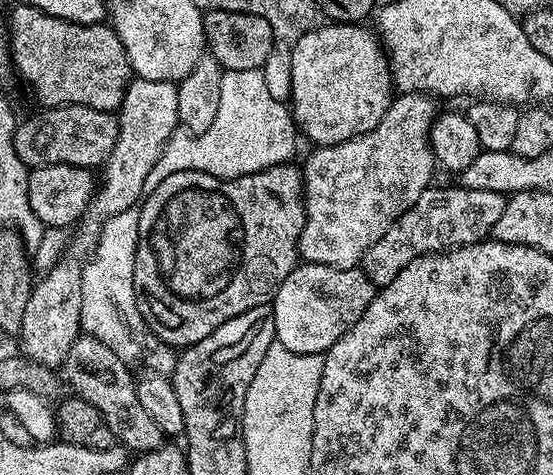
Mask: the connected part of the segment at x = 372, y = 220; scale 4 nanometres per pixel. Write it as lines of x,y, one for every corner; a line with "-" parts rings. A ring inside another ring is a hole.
402,93
396,96
390,107
385,111
385,115
381,119
381,123
377,123
377,127
373,127
373,131
365,131
365,135
354,137
348,141
342,141
336,145
321,145
312,148
311,154
307,157
307,162
302,162
301,172
303,174
303,206
307,212
305,219
305,227
301,231
301,239
299,240
299,256
304,262
312,265
328,265
329,267
337,267
338,269
354,269
360,264
365,255
365,251
373,243
377,243
377,239
381,239
385,235
385,231
389,231
389,227
393,227
393,223
397,219
401,219
401,215
405,215
405,211
409,211
417,203
417,199
421,199
421,195
432,184
431,176
437,170
437,162
435,156
431,154
431,125
435,122
437,116
436,98
425,93

